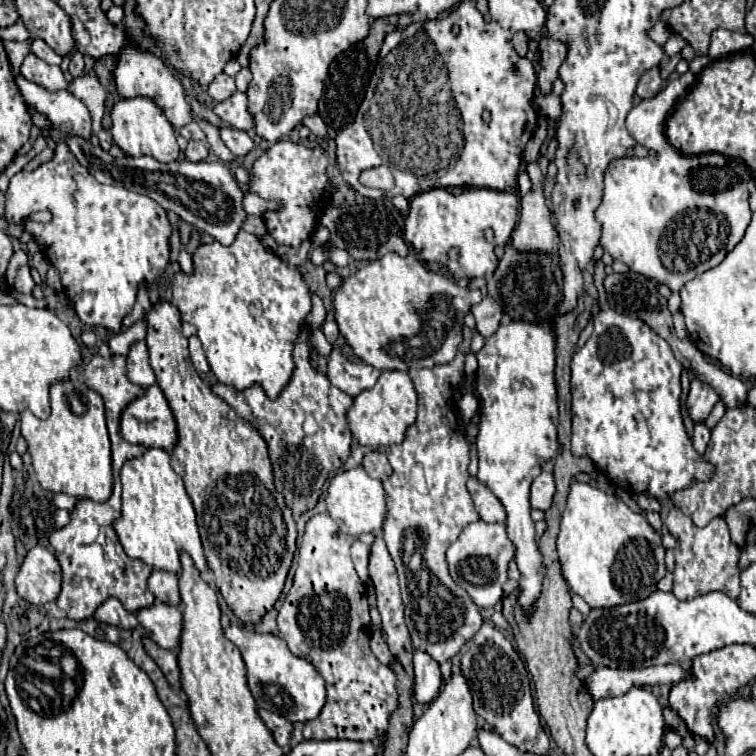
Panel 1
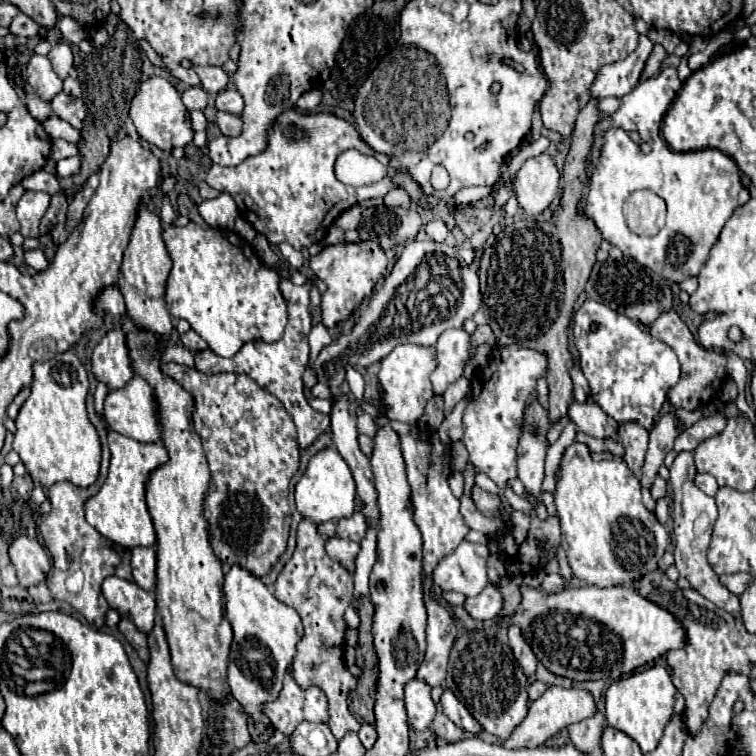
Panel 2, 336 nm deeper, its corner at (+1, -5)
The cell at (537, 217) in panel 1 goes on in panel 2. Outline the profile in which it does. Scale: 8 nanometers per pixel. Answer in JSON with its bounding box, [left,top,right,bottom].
[516,153,560,215]

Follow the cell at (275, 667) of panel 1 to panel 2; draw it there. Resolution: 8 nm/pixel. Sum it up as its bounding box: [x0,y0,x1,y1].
[224,565,304,741]

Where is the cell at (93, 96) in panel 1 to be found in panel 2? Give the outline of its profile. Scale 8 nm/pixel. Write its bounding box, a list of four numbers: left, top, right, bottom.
[50,91,86,129]

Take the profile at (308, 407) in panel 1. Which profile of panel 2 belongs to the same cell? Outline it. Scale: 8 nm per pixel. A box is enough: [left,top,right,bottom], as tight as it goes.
[196,277,330,447]

